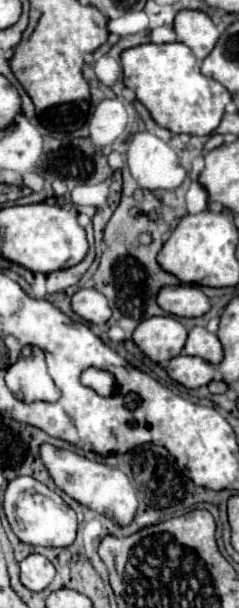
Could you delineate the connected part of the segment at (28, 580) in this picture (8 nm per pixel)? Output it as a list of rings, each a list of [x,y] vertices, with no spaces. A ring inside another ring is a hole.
[[[32,553],[20,561],[20,581],[32,591],[46,589],[52,583],[54,573],[54,565],[44,555]]]

